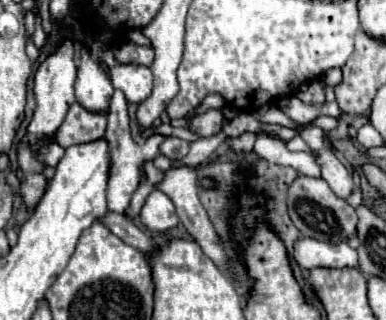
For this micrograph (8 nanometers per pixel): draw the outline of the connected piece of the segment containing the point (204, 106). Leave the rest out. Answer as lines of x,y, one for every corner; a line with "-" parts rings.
208,94
208,96
200,102
200,106
194,108
194,114
192,114
192,116
200,116
200,114
204,114
204,112
210,110
210,108
224,108
224,106
226,106
226,100
224,100
220,94

